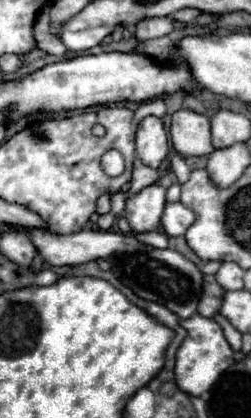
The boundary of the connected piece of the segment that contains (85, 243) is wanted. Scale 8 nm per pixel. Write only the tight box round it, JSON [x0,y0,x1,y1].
[29,230,203,318]

